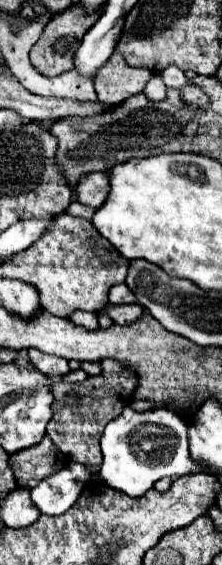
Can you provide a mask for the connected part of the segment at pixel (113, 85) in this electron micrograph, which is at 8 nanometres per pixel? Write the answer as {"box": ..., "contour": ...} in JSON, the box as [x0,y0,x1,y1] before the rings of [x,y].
{"box":[94,53,154,105],"contour":[[[114,53],[94,79],[98,99],[102,103],[120,105],[122,101],[130,99],[132,95],[142,93],[144,85],[148,83],[148,79],[152,75],[154,75],[152,71],[128,67],[124,57],[120,53]]]}

